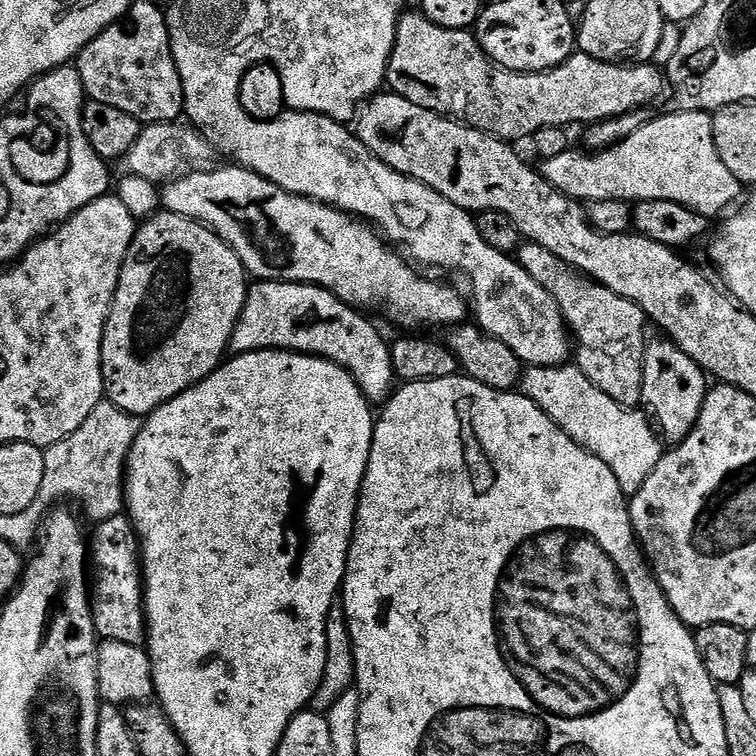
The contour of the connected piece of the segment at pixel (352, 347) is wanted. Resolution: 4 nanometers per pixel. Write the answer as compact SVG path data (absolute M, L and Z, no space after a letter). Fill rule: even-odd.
M256 280L249 287L246 306L236 323L230 345L233 353L275 348L320 356L348 371L358 382L368 403L380 406L394 391L396 372L392 368L389 341L367 320L363 311L339 300L317 284L290 284L282 280Z

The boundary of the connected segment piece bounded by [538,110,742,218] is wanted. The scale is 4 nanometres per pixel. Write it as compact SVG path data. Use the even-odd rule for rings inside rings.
M668 110L665 116L657 115L649 124L634 130L634 134L618 142L613 148L605 148L593 154L591 151L569 150L550 158L539 165L538 171L550 186L564 192L572 200L581 202L602 202L603 200L661 200L678 202L690 210L709 218L719 212L727 213L736 199L741 199L742 185L718 158L718 146L714 146L714 126L712 117L706 112L678 112Z

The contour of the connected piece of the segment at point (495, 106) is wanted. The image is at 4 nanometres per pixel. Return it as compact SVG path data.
M419 10L405 11L398 22L394 38L394 50L390 54L386 84L397 96L422 106L422 110L437 112L462 124L469 124L488 136L505 142L527 141L538 130L546 126L567 129L568 124L587 126L598 124L601 120L613 120L636 108L647 108L655 105L655 100L666 92L666 76L656 69L655 63L646 64L611 64L599 60L585 52L577 51L569 60L554 66L545 72L511 72L500 64L494 63L484 53L475 35L468 30L446 30L434 26Z

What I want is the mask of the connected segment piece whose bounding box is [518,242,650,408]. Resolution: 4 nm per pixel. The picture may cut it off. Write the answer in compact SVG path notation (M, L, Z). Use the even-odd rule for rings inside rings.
M521 243L518 259L526 274L530 274L530 278L534 278L534 282L542 285L554 298L554 302L558 302L560 312L564 315L564 322L574 341L576 367L582 370L582 374L586 374L586 378L590 378L590 382L594 382L594 386L598 386L598 390L610 394L614 402L618 402L624 408L636 408L644 399L644 353L646 351L644 327L649 327L650 324L649 317L645 315L643 309L634 302L620 297L613 290L607 289L606 286L597 284L583 272L578 272L566 262L562 262L562 258L550 254L550 250L537 244Z

